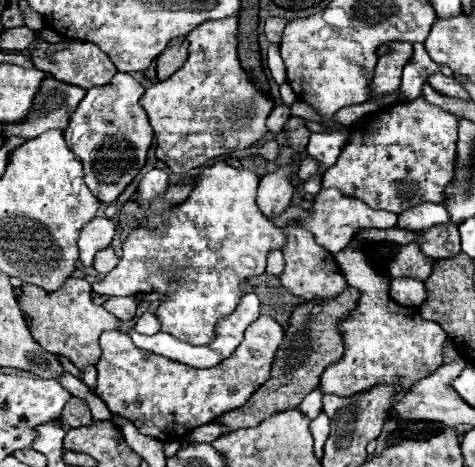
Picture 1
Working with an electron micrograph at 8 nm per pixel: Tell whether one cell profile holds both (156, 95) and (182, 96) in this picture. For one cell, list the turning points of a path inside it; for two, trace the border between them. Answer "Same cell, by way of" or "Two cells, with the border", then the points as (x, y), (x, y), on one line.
Same cell, by way of (169, 90)

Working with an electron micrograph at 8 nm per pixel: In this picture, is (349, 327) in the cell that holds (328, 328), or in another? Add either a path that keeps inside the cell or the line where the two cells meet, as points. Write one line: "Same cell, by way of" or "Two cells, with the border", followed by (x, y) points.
Two cells, with the border (343, 355), (344, 343), (342, 342), (342, 335), (338, 332), (338, 324), (342, 318), (345, 318), (357, 306), (358, 301)

